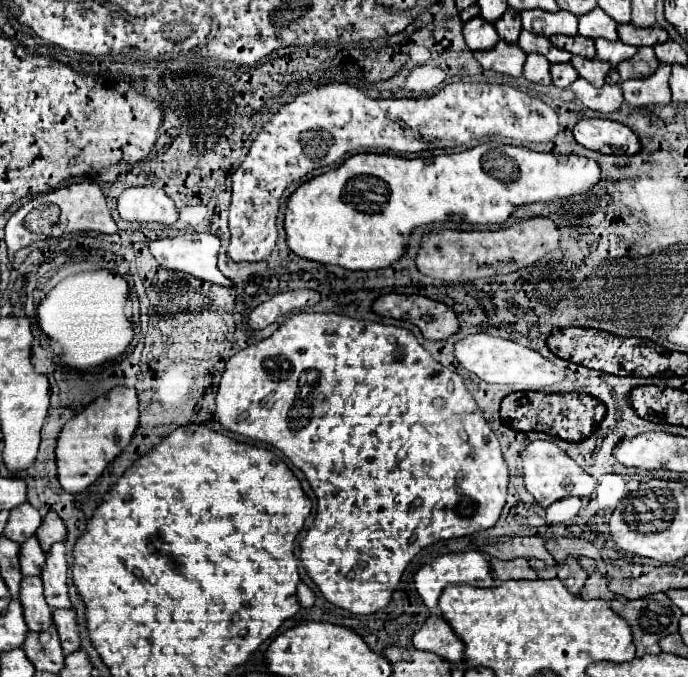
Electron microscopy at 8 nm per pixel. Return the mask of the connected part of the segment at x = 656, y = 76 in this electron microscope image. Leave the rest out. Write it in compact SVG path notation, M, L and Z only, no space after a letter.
M659 64L659 68L647 78L635 78L635 80L621 82L623 96L631 106L667 104L671 102L669 76L671 76L671 66Z

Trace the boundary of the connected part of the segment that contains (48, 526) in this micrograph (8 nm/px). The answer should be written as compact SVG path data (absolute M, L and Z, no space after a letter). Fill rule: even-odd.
M47 512L47 514L43 516L43 522L41 522L41 526L37 528L35 536L37 536L43 552L47 552L47 550L51 548L51 544L65 540L67 530L65 530L65 524L63 524L63 520L59 518L57 512Z

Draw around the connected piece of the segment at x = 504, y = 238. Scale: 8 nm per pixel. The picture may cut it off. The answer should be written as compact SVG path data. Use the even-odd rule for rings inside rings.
M531 216L527 220L521 220L519 224L503 224L497 230L485 230L485 232L435 228L421 238L419 246L421 248L415 260L419 272L445 282L455 282L455 280L465 282L485 276L509 274L531 266L547 252L559 248L559 230L549 218Z

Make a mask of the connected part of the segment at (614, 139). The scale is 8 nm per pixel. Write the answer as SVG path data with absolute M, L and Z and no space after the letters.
M581 118L573 128L573 136L581 146L601 154L633 156L641 150L631 128L607 118Z

